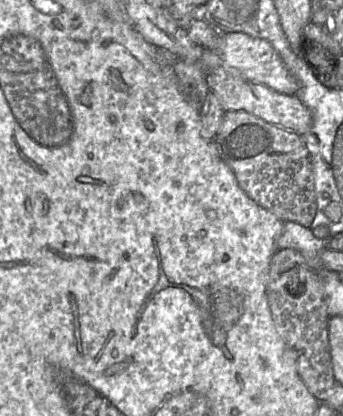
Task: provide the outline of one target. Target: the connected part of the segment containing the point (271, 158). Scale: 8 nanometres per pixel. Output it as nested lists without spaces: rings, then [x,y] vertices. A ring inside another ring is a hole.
[[[243,110],[226,111],[215,137],[222,160],[233,171],[239,186],[257,204],[284,221],[310,227],[317,213],[314,173],[310,153],[301,135],[277,127]]]

